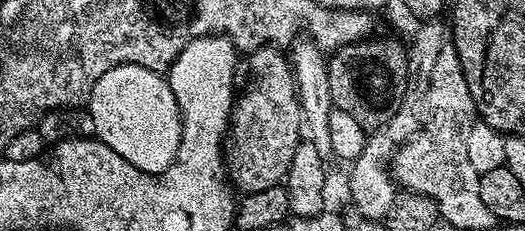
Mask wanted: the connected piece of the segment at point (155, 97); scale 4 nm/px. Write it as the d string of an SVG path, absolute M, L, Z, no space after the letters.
M124 64L104 72L104 76L100 76L100 80L96 80L92 88L88 109L93 122L96 123L96 135L108 136L112 149L124 156L128 164L149 174L163 174L172 164L182 139L182 117L169 81L159 71L136 64Z

